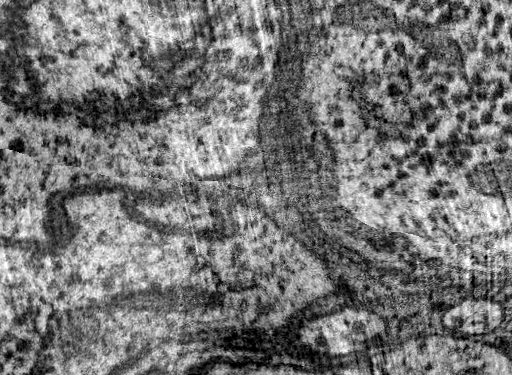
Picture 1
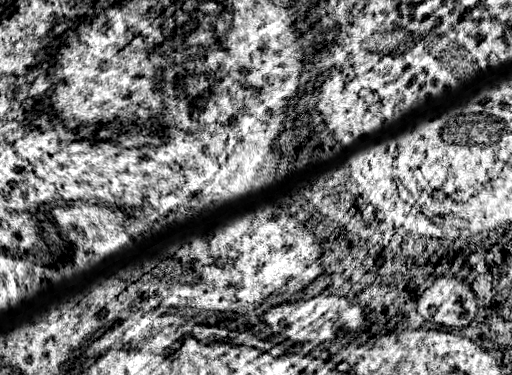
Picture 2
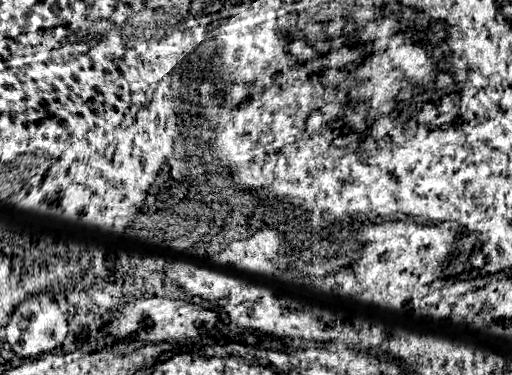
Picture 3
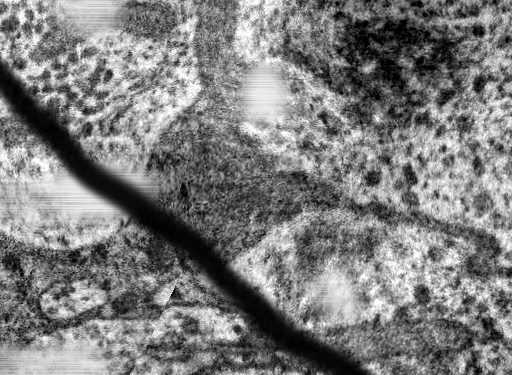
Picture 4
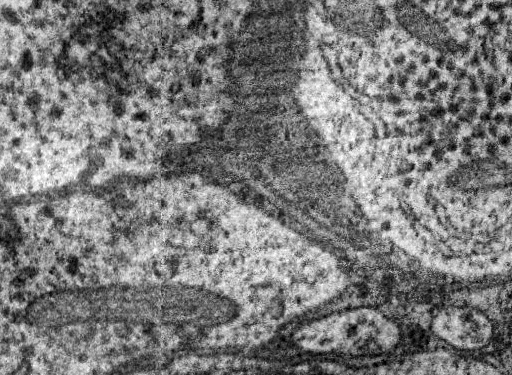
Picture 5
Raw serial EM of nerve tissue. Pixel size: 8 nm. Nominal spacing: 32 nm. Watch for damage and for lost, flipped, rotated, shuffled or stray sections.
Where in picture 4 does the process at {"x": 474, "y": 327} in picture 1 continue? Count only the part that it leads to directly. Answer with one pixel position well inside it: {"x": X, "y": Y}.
{"x": 68, "y": 300}

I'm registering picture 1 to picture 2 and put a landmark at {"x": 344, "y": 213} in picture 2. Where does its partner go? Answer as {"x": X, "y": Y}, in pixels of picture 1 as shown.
{"x": 360, "y": 240}

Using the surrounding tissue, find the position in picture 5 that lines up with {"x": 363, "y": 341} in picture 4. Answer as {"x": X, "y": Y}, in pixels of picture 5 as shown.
{"x": 120, "y": 300}

